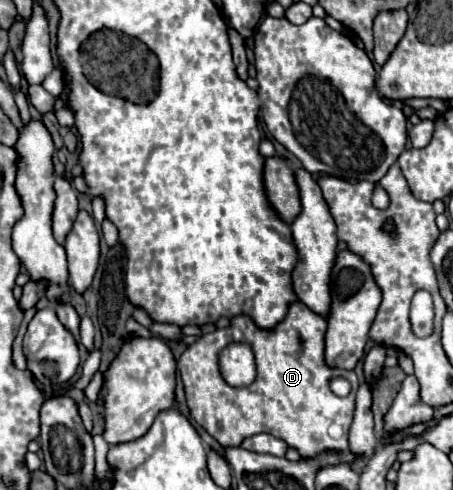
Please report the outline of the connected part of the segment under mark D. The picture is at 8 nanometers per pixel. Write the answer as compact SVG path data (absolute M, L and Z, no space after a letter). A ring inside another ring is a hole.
M294 300L288 306L286 318L280 320L270 330L258 328L250 316L238 314L230 320L230 326L200 336L190 348L186 348L186 352L178 360L178 370L184 382L186 404L188 404L190 416L226 448L240 446L242 440L252 434L268 432L284 440L288 446L296 448L300 456L304 458L310 458L312 454L318 454L320 450L346 450L348 428L352 424L352 414L354 414L354 398L358 390L358 376L348 370L332 370L324 364L324 330L326 330L326 318L312 312L304 302ZM234 342L248 344L254 352L256 380L250 386L234 388L220 374L220 352L228 344L234 344ZM334 378L346 378L352 384L352 390L348 396L340 398L330 390L330 382Z

